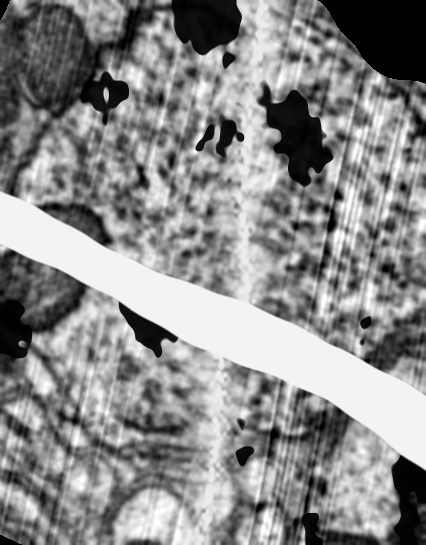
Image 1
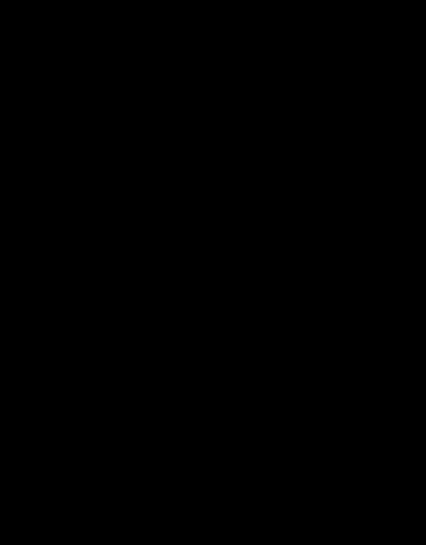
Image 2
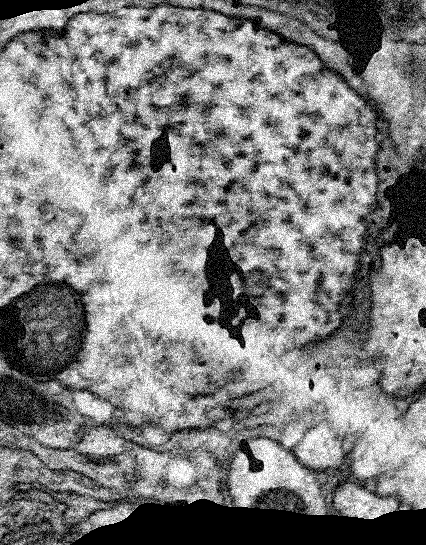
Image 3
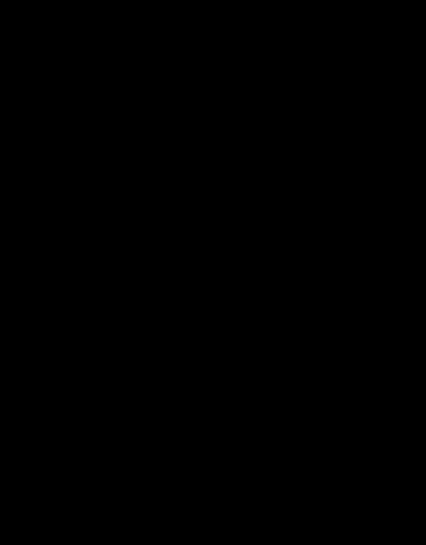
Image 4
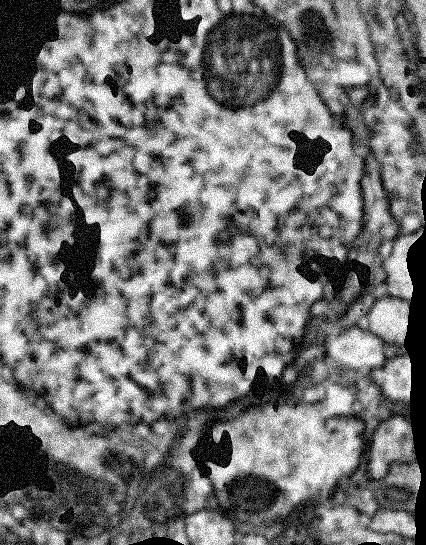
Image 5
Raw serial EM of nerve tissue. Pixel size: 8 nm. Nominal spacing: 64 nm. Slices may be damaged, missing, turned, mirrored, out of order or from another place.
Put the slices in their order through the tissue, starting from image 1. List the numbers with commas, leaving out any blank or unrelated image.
1, 3, 5

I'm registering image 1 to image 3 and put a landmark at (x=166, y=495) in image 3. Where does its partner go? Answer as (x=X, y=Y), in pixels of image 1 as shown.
(x=53, y=494)

